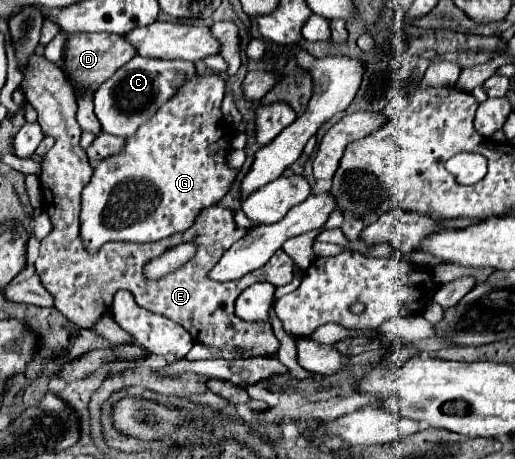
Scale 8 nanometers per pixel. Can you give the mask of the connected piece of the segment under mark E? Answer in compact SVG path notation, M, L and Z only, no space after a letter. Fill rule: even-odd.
M35 56L35 62L31 62L31 70L27 70L25 80L21 82L21 88L25 90L27 102L39 114L39 124L43 128L43 134L55 138L53 148L45 154L41 162L41 174L39 174L41 188L43 188L43 208L49 214L53 230L41 240L39 258L35 262L41 282L55 298L55 308L77 326L91 328L95 320L101 318L103 312L107 312L107 308L111 306L111 298L115 290L125 288L133 294L139 306L181 324L183 328L189 330L189 334L197 342L203 342L217 350L231 350L237 346L237 348L249 350L245 356L277 354L279 340L275 338L271 324L245 322L237 318L233 312L233 304L235 304L235 298L241 294L241 290L245 290L253 282L265 280L275 286L289 284L293 280L293 268L295 268L293 260L283 250L277 250L263 268L253 270L251 274L245 274L235 282L211 282L207 278L209 270L220 260L223 252L243 238L247 231L246 228L235 226L233 210L227 210L221 206L203 208L191 228L183 232L175 232L163 240L147 242L147 244L107 242L107 246L101 246L99 254L95 256L87 254L83 250L83 244L79 242L79 210L81 210L81 190L91 180L93 168L89 164L87 154L79 146L81 126L75 120L77 102L73 96L73 88L67 76L59 70L59 66L47 62L43 56ZM187 238L195 238L195 242L199 242L199 250L195 258L187 262L183 270L177 270L175 274L169 274L159 282L147 282L141 274L143 262L155 254L161 254L163 248L175 246L175 242L187 242Z

